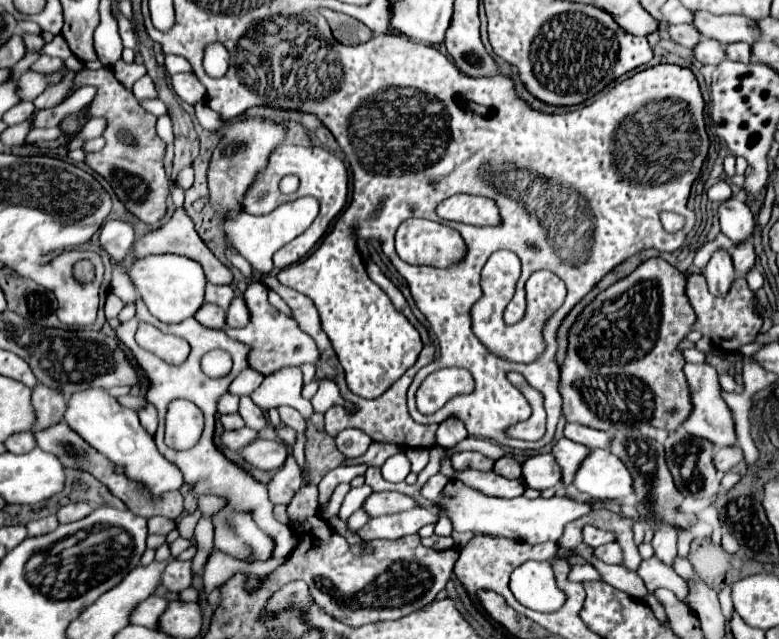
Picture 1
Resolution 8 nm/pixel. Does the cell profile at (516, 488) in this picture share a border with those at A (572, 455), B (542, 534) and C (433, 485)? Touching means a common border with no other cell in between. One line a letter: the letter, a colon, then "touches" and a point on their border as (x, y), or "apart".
A: apart
B: touches (484, 493)
C: touches (445, 475)

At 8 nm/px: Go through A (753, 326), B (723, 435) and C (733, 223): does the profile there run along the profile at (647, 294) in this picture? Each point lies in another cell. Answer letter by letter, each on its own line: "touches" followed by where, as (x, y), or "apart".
A: touches (689, 302)
B: touches (689, 393)
C: apart

